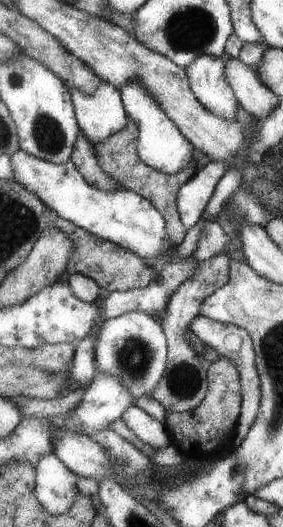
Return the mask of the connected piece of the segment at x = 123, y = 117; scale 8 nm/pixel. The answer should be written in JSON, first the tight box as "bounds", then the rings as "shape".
{"bounds":[67,82,129,145],"shape":[[[102,82],[91,95],[67,84],[73,100],[73,111],[82,133],[97,145],[123,130],[129,120],[119,89]]]}

